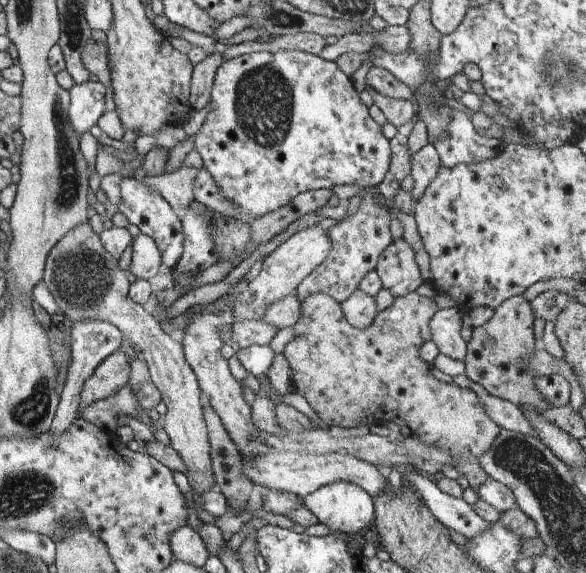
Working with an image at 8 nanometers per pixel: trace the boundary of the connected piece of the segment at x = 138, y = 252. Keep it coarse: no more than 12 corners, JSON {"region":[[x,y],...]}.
{"region":[[149,235],[133,239],[128,272],[150,281],[162,268]]}

